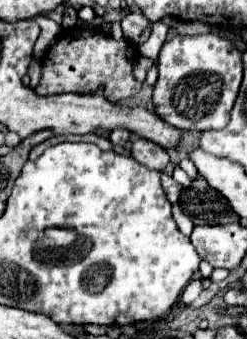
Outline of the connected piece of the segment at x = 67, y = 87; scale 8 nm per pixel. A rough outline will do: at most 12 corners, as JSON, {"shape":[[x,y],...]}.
{"shape":[[83,30],[41,62],[39,96],[91,94],[109,102],[141,90],[135,50]]}

